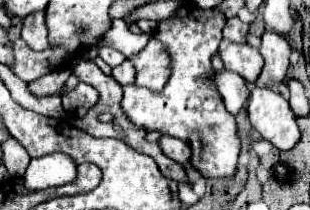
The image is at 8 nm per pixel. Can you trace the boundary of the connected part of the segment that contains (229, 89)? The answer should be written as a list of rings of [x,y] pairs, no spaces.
[[[215,71],[207,77],[207,81],[217,89],[217,93],[221,95],[225,107],[229,113],[237,113],[245,99],[249,97],[249,89],[247,89],[247,83],[241,75],[233,73],[233,71]]]

